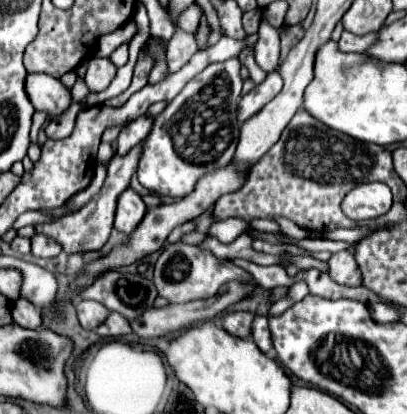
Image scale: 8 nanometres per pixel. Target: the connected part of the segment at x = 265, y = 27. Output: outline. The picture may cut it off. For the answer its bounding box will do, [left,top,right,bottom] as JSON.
[253,21,279,73]

